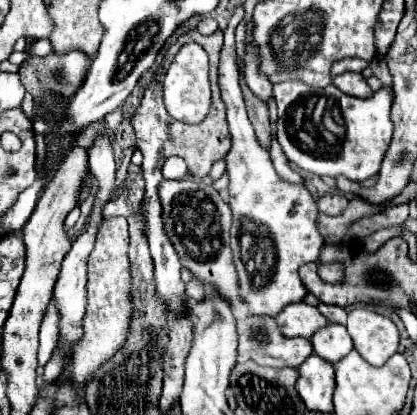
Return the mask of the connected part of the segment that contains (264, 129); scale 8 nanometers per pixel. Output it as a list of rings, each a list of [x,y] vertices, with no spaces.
[[[240,76],[240,86],[242,86],[242,92],[244,92],[244,102],[246,102],[246,110],[248,110],[248,118],[256,130],[256,136],[258,136],[258,142],[264,146],[264,148],[270,148],[270,120],[268,120],[268,108],[266,108],[266,102],[260,100],[258,96],[254,96],[250,92],[250,88],[246,86],[246,80]]]

